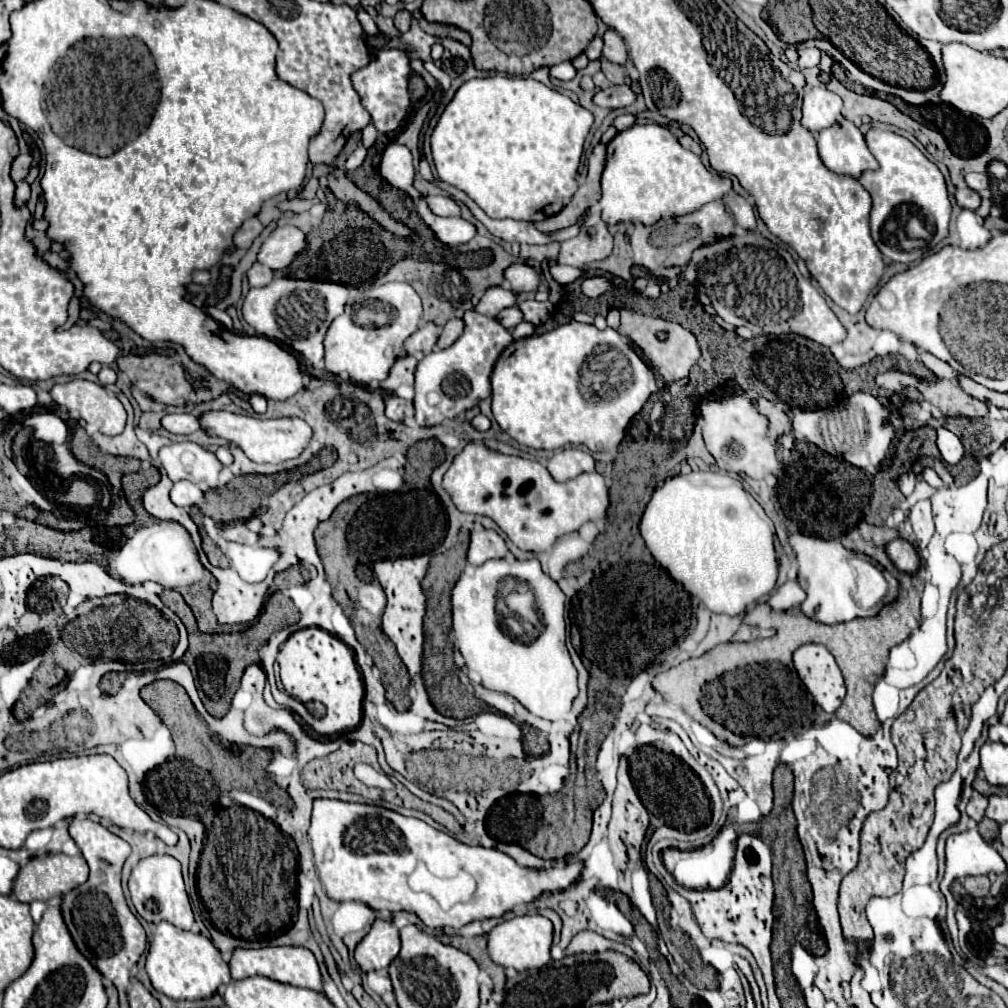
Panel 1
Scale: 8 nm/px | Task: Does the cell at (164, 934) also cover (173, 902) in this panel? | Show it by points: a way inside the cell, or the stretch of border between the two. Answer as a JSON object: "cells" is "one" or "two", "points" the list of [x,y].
{"cells":"two","points":[[152,925],[154,923],[167,921],[173,924],[173,926],[181,928],[181,930],[194,930]]}

